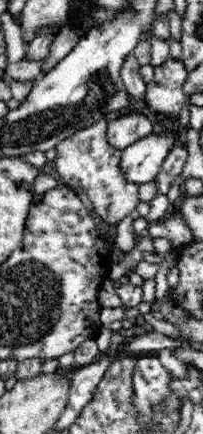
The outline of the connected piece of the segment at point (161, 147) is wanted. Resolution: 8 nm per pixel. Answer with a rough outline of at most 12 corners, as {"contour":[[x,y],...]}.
{"contour":[[170,131],[124,148],[121,171],[137,185],[155,180],[169,150]]}

